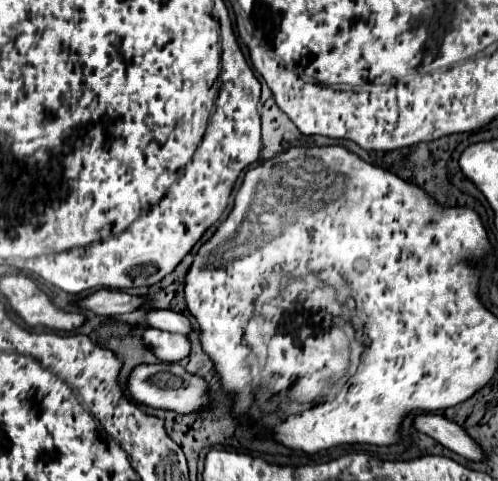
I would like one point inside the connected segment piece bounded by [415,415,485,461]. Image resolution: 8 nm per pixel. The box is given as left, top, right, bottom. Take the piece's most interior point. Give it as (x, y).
(449, 434)

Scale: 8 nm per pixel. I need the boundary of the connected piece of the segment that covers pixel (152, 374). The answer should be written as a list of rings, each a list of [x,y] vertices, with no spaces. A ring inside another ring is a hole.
[[[141,363],[141,365],[133,367],[133,371],[129,373],[127,389],[129,389],[131,397],[143,405],[171,409],[177,413],[199,411],[207,403],[205,381],[187,373],[179,363]]]

